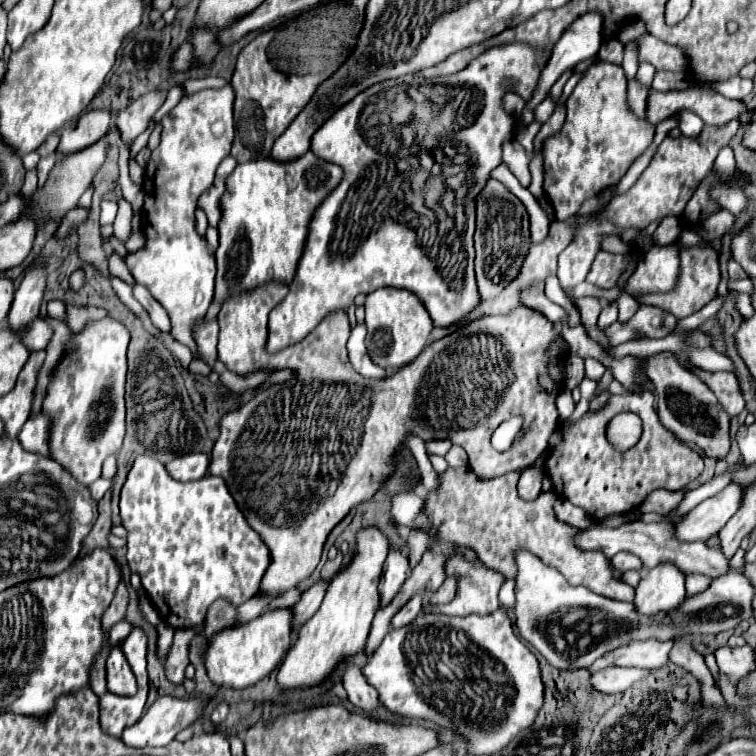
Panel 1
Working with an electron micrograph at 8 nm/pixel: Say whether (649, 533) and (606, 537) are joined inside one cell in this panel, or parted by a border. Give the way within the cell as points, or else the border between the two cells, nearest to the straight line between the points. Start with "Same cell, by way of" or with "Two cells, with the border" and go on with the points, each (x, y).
Same cell, by way of (636, 528)

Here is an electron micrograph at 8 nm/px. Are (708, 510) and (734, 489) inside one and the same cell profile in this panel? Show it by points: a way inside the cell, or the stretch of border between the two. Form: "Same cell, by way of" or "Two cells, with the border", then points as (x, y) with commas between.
Same cell, by way of (723, 505)

